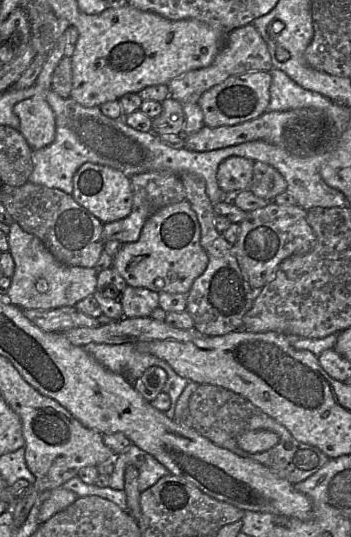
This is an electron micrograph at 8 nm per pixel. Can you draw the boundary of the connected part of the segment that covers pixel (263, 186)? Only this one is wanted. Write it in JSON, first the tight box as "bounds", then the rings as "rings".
{"bounds":[249,161,287,200],"rings":[[[254,161],[253,177],[249,189],[257,197],[273,200],[285,192],[287,182],[274,167],[259,161]]]}

